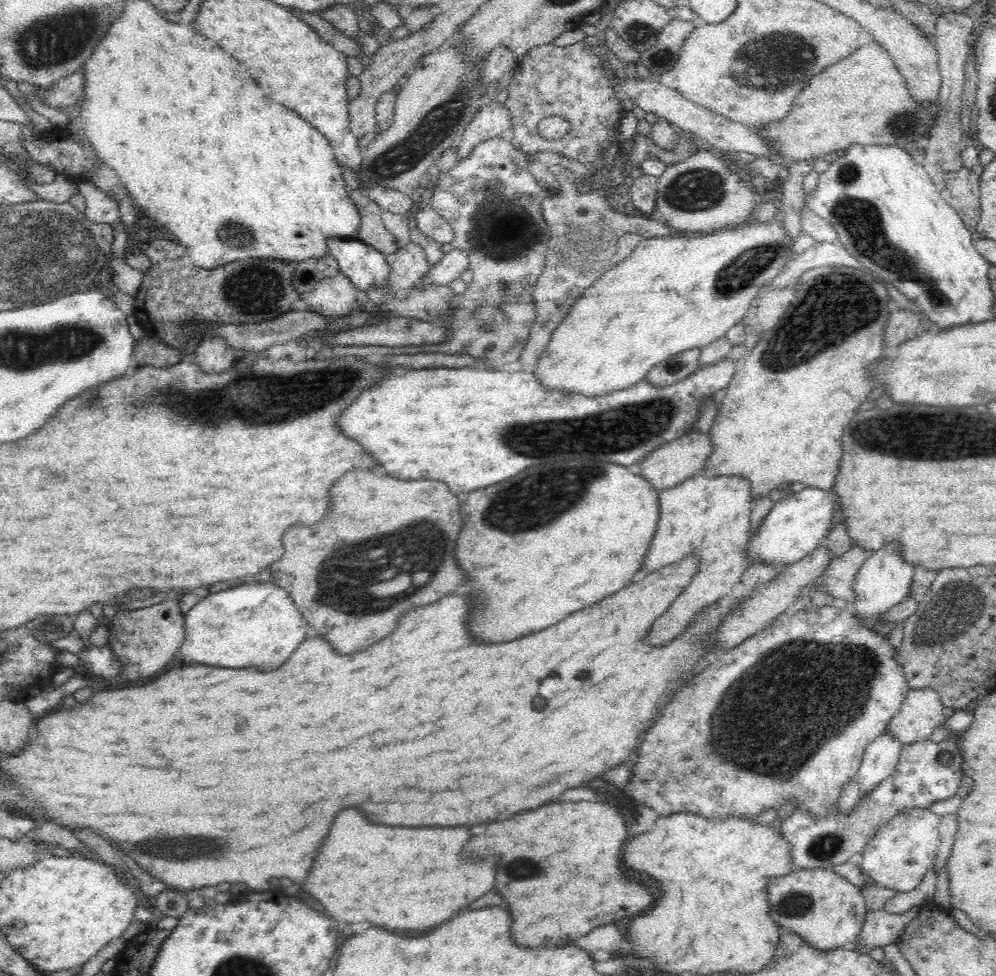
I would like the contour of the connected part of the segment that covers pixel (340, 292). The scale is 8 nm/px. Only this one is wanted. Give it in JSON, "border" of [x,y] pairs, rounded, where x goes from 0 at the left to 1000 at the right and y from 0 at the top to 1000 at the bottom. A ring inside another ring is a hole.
{"border":[[[340,280],[321,287],[314,297],[303,301],[301,314],[337,329],[355,318],[359,305],[357,299],[357,293],[344,280]]]}

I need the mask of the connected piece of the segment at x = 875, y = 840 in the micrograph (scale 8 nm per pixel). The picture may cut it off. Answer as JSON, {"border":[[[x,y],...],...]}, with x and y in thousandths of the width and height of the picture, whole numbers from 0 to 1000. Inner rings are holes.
{"border":[[[913,829],[902,833],[892,844],[880,848],[880,855],[876,857],[876,861],[871,861],[859,880],[863,891],[873,905],[888,910],[902,914],[914,914],[922,910],[941,877],[945,864],[942,848],[944,840],[945,837],[933,829]]]}

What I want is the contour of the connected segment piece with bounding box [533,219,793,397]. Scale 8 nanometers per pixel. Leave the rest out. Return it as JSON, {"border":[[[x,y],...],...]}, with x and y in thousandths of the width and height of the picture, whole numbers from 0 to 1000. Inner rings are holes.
{"border":[[[757,224],[738,233],[729,233],[714,239],[699,241],[679,240],[645,245],[631,264],[624,266],[620,273],[612,275],[606,283],[602,284],[602,287],[594,291],[594,295],[588,296],[586,301],[578,307],[564,331],[560,332],[560,336],[554,340],[554,346],[547,357],[546,363],[542,365],[542,369],[535,381],[542,387],[542,391],[552,400],[582,402],[582,404],[588,404],[588,406],[598,407],[610,404],[610,402],[631,400],[635,393],[647,389],[654,377],[661,372],[671,369],[675,364],[681,364],[682,361],[696,357],[706,358],[714,350],[729,343],[733,336],[743,331],[749,325],[753,309],[757,305],[761,305],[763,298],[769,296],[774,287],[777,287],[781,281],[785,281],[790,268],[795,264],[796,250],[793,247],[792,239],[793,235],[785,233],[785,227],[777,226],[777,224],[772,227],[764,227]]]}

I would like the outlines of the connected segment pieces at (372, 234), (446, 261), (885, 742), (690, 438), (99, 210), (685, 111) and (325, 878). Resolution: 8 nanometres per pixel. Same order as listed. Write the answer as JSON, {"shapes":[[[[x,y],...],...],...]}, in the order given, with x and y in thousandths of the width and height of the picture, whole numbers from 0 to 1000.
{"shapes":[[[[357,191],[350,195],[350,202],[362,221],[357,244],[389,263],[395,262],[402,252],[398,250],[396,241],[387,233],[384,212]]],[[[456,254],[448,259],[438,273],[431,275],[431,280],[423,285],[423,290],[417,295],[426,296],[427,292],[451,292],[460,286],[464,279],[471,276],[471,273],[470,260],[461,254]]],[[[889,747],[886,754],[874,760],[869,766],[860,794],[865,818],[871,816],[870,814],[892,798],[892,795],[896,795],[900,790],[906,768],[907,763],[892,751],[892,747]]],[[[693,443],[681,451],[669,453],[663,459],[657,460],[653,467],[649,467],[645,473],[641,473],[641,476],[637,477],[636,481],[647,491],[653,493],[655,499],[663,504],[685,496],[685,493],[703,485],[707,481],[707,475],[711,473],[711,467],[715,465],[715,459],[717,456],[715,456],[713,444]]],[[[92,185],[77,188],[79,198],[85,203],[85,220],[98,230],[108,230],[114,234],[120,227],[119,209]]],[[[622,77],[618,92],[626,99],[633,99],[635,107],[642,109],[649,116],[657,116],[671,123],[682,134],[690,133],[700,137],[700,139],[707,141],[709,145],[712,145],[721,154],[751,156],[751,158],[757,158],[757,160],[762,160],[762,162],[775,163],[777,161],[775,153],[773,153],[773,147],[763,138],[763,132],[731,123],[725,118],[720,118],[718,115],[704,110],[702,107],[693,105],[680,92],[671,90],[664,84],[661,84],[660,79],[651,83],[651,81],[642,81],[641,79],[633,81]]],[[[349,828],[337,836],[305,912],[319,920],[319,924],[337,943],[369,943],[392,955],[424,955],[452,943],[462,930],[484,920],[496,910],[500,879],[466,879],[466,867],[472,859],[474,852],[468,846],[371,846],[363,832]]]]}

